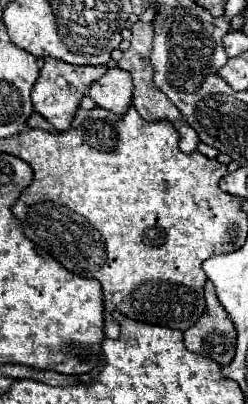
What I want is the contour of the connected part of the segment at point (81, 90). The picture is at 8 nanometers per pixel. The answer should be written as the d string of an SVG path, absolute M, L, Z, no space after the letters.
M46 57L40 69L40 77L32 89L34 109L46 117L58 131L66 131L74 119L80 99L88 93L88 87L106 71L106 67L76 67L54 57Z

